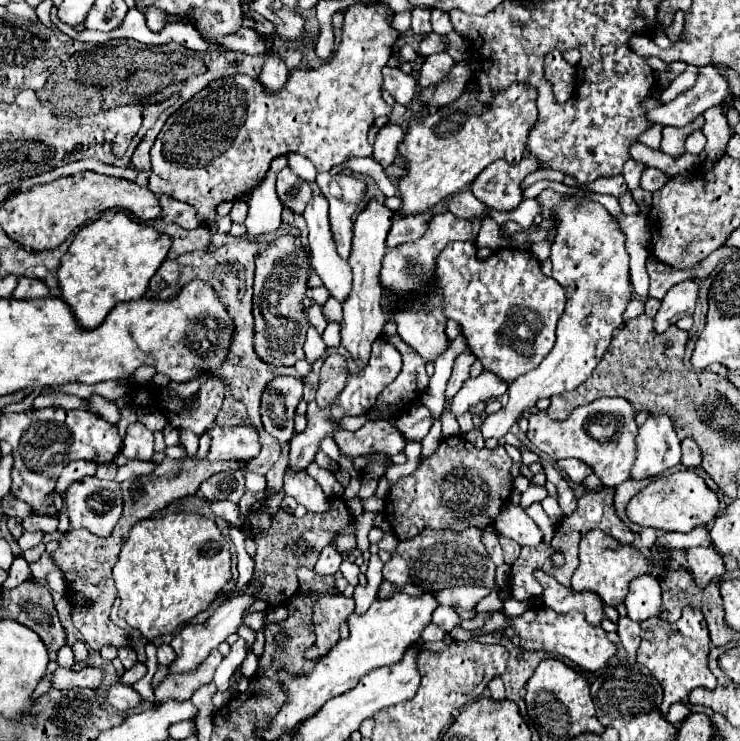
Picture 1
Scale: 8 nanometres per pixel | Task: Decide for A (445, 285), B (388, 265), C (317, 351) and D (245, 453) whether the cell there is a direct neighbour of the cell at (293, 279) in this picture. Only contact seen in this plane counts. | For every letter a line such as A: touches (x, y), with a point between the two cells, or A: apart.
A: apart
B: apart
C: touches (303, 342)
D: apart

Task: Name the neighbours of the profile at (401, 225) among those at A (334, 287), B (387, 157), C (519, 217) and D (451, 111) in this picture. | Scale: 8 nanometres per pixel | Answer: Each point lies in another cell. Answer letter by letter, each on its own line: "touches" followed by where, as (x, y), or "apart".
A: apart
B: apart
C: apart
D: touches (415, 212)

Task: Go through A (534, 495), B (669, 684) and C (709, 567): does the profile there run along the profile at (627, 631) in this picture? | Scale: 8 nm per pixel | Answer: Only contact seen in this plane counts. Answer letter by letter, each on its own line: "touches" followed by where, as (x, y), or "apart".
A: apart
B: touches (640, 639)
C: apart

